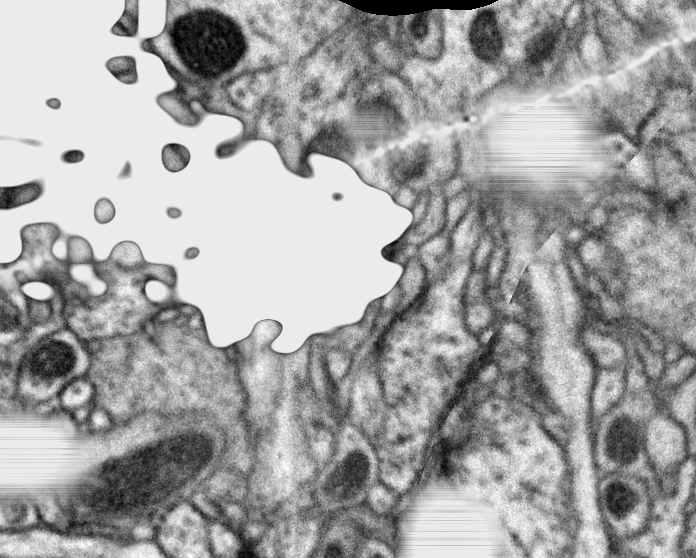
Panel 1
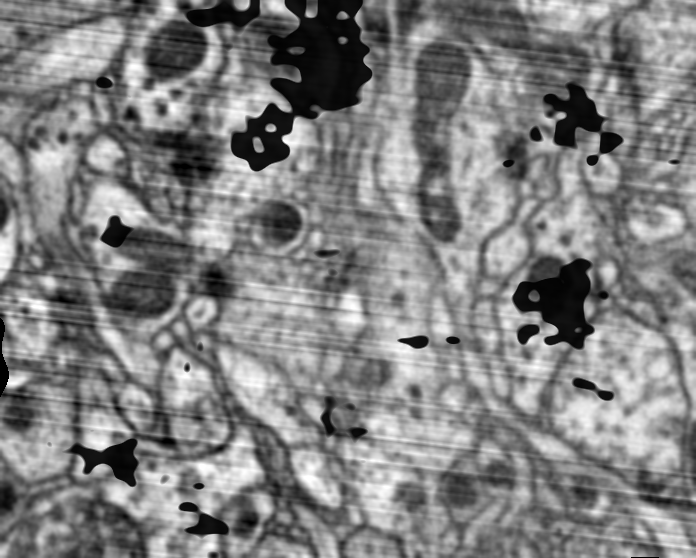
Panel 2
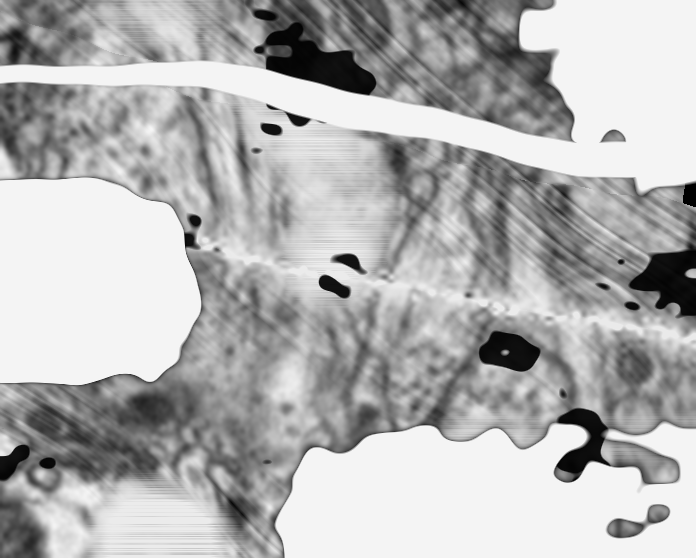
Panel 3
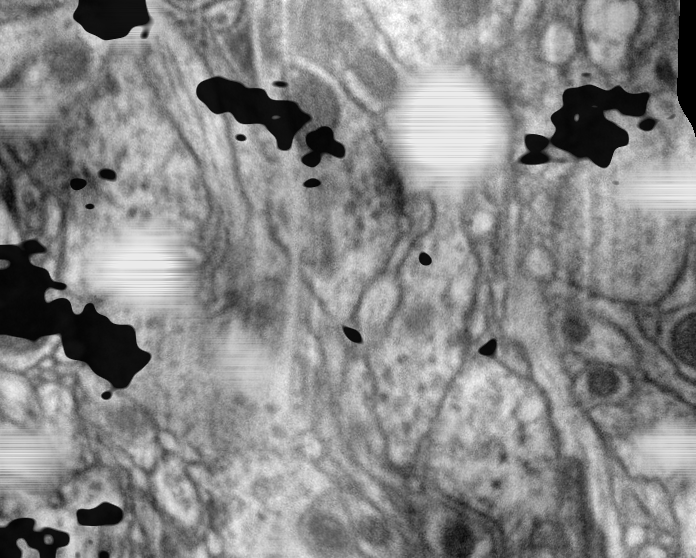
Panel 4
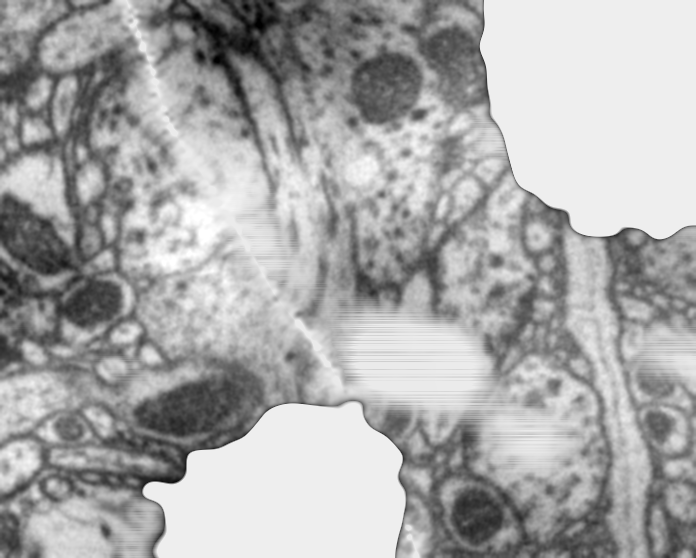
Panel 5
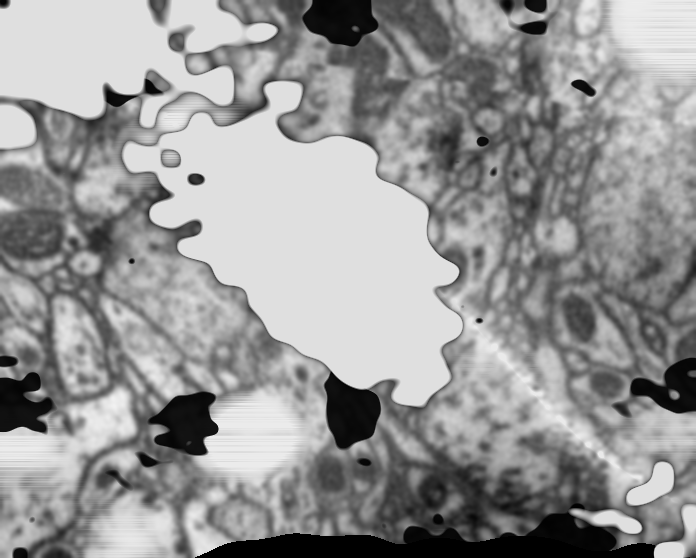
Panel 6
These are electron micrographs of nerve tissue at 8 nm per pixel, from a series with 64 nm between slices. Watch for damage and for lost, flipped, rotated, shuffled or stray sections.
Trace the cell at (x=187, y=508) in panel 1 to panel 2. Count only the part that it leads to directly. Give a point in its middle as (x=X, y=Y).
(x=309, y=466)

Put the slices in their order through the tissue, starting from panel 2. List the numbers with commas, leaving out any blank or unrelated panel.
2, 6, 4, 3, 5, 1

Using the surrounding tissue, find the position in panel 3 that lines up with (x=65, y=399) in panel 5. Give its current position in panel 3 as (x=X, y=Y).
(x=36, y=396)

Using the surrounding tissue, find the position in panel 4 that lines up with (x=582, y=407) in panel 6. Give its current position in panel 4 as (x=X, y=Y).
(x=582, y=413)

